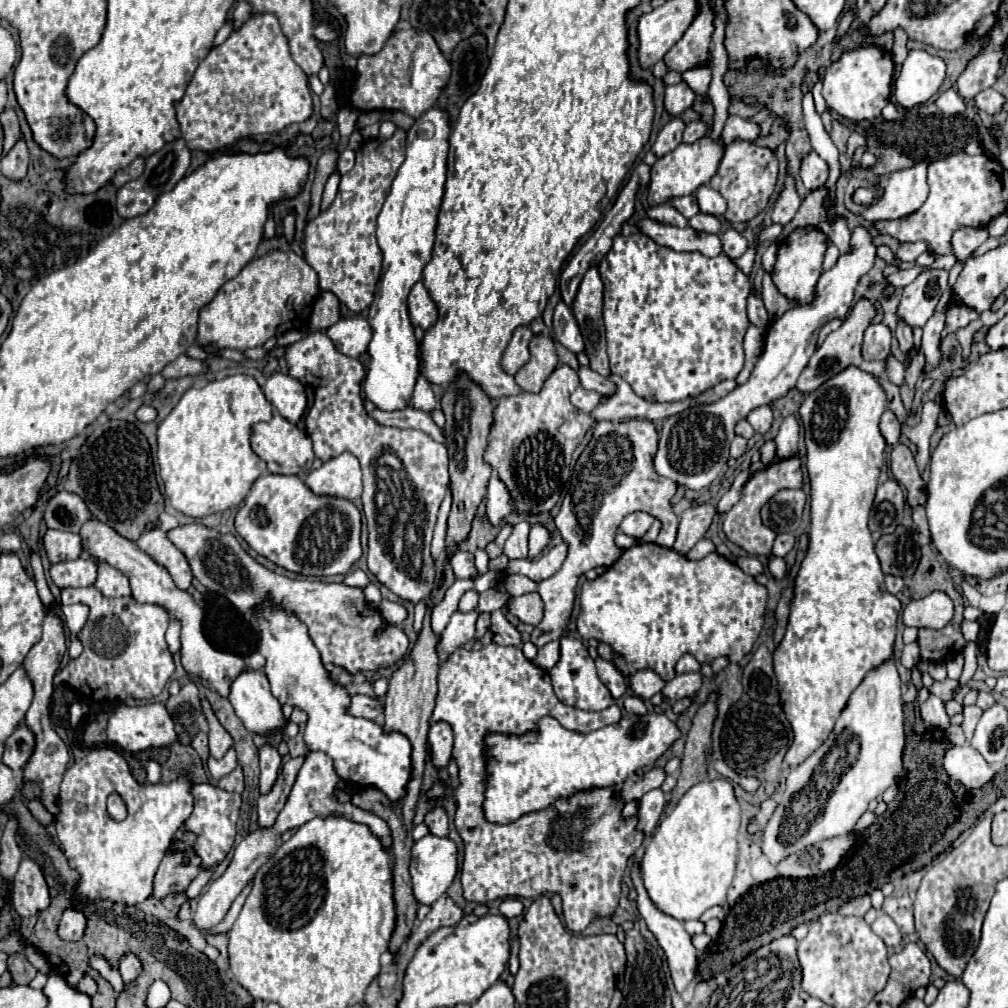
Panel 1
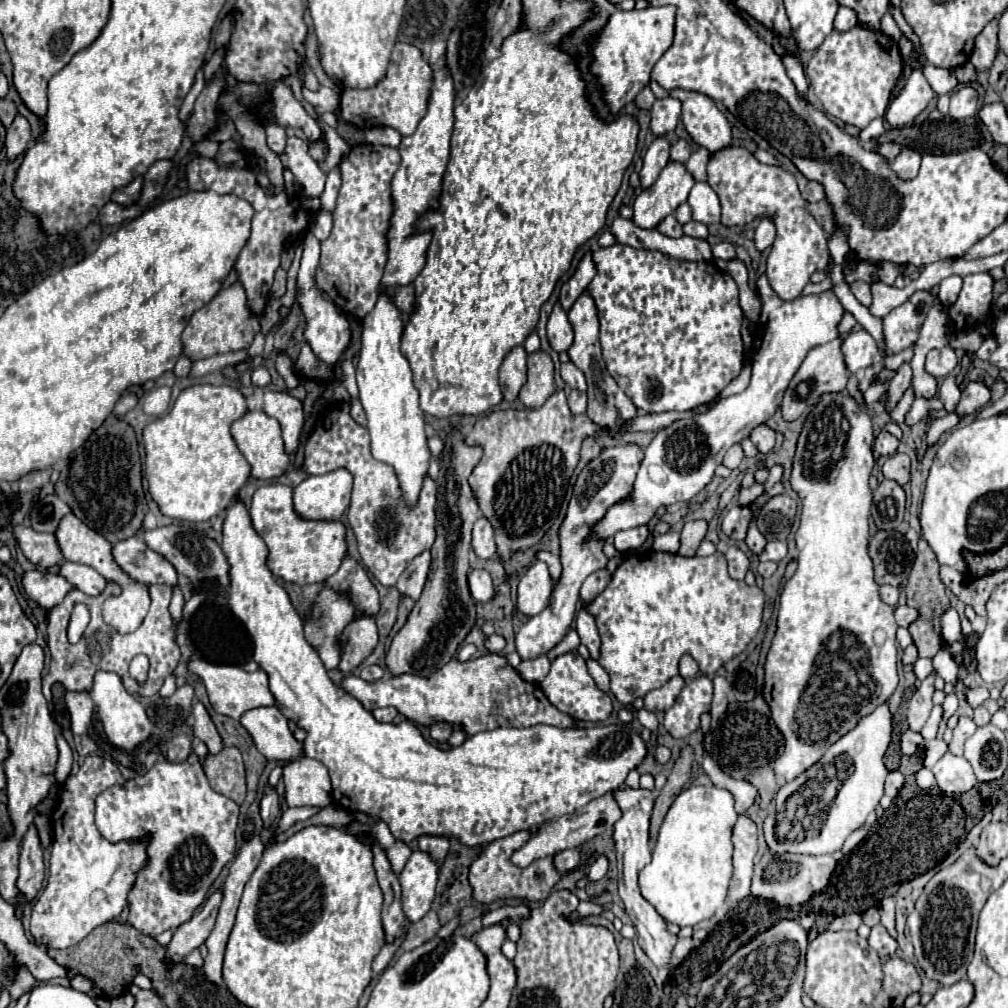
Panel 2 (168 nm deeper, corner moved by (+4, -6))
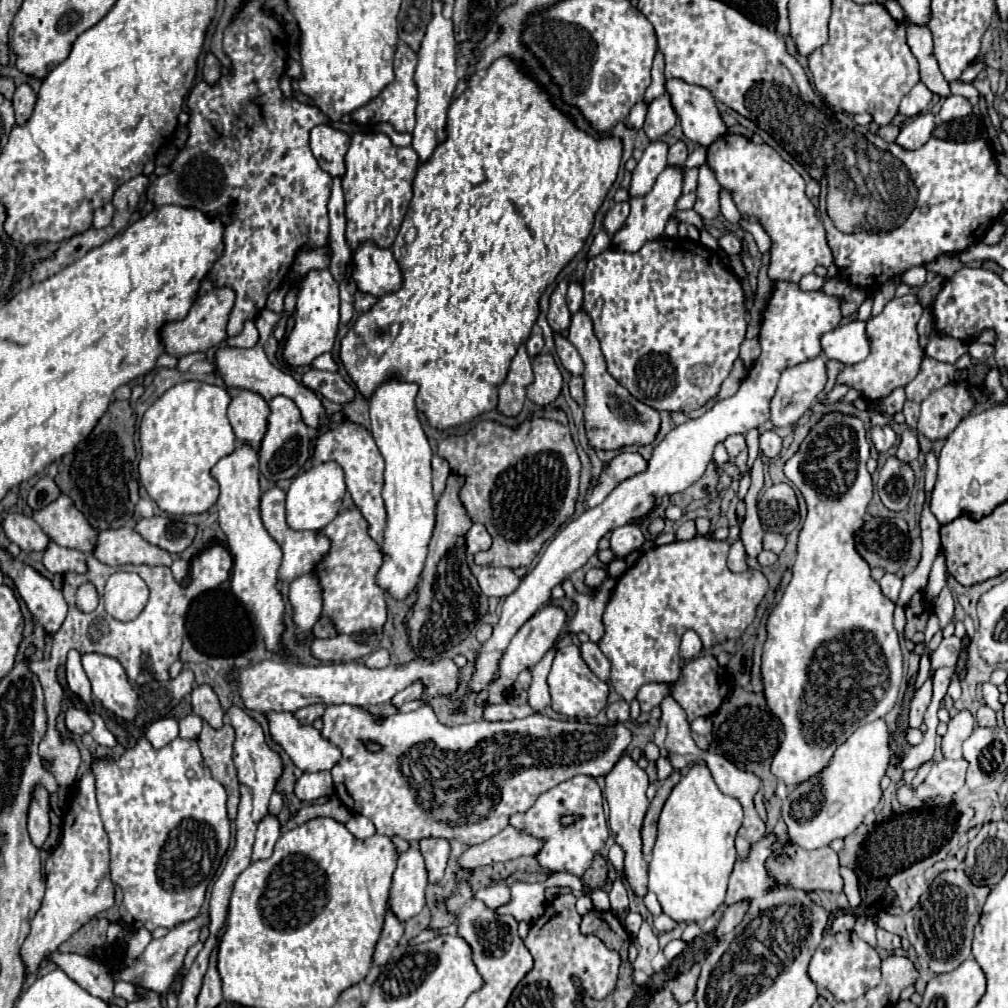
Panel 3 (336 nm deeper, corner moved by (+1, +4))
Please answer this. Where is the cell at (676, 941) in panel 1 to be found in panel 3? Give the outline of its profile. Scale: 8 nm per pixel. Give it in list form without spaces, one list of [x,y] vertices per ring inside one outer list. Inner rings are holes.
[[[623,754],[613,766],[613,770],[605,776],[605,798],[611,808],[609,810],[611,834],[615,842],[625,850],[625,878],[637,896],[643,896],[647,892],[647,870],[645,870],[645,860],[641,854],[641,824],[649,806],[649,800],[645,796],[647,786],[649,786],[649,780],[645,770],[639,768],[637,762],[633,762],[631,756],[627,754]]]

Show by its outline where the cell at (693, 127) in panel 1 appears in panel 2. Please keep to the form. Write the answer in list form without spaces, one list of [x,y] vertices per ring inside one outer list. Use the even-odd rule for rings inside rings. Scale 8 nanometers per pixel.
[[[678,140],[678,142],[672,146],[672,150],[670,150],[670,160],[676,160],[676,162],[688,162],[690,154],[692,154],[690,144],[688,144],[686,140]]]

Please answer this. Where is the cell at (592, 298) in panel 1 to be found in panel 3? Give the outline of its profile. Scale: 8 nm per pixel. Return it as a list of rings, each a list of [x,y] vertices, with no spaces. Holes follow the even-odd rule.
[[[579,310],[571,318],[569,326],[569,342],[577,348],[583,358],[585,372],[585,428],[587,440],[593,450],[621,450],[625,446],[649,446],[661,426],[659,412],[639,400],[635,400],[613,376],[609,376],[605,358],[599,348],[599,340],[593,334],[593,324],[589,316]]]

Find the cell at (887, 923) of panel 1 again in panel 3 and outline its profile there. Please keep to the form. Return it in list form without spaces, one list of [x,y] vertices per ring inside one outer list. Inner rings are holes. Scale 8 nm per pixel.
[[[879,928],[877,930],[877,946],[885,948],[885,950],[895,950],[895,948],[901,948],[901,938],[897,934],[891,934],[891,932]]]

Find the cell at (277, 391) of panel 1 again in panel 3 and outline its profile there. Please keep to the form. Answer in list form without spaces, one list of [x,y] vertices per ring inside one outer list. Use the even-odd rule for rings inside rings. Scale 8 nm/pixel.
[[[277,396],[269,402],[269,408],[271,414],[267,418],[267,432],[259,448],[259,472],[269,482],[279,482],[279,480],[295,478],[301,472],[307,458],[311,456],[311,438],[309,438],[309,428],[303,424],[299,408],[293,404],[293,400],[285,396]]]

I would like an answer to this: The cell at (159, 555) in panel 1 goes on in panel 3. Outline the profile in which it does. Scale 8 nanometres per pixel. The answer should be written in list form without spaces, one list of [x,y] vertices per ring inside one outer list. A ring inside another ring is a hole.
[[[131,528],[101,530],[91,554],[107,566],[121,566],[121,564],[169,566],[173,562],[169,552],[145,542]]]

